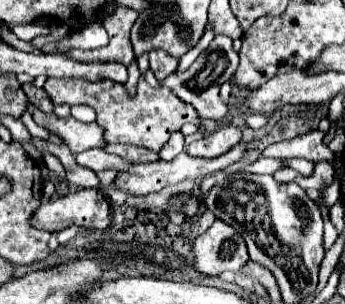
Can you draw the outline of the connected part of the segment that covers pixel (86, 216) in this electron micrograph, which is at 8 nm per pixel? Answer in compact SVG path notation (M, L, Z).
M81 189L67 197L53 197L51 201L41 203L33 215L33 225L49 233L71 225L87 231L107 229L111 225L111 211L107 199L97 189Z

